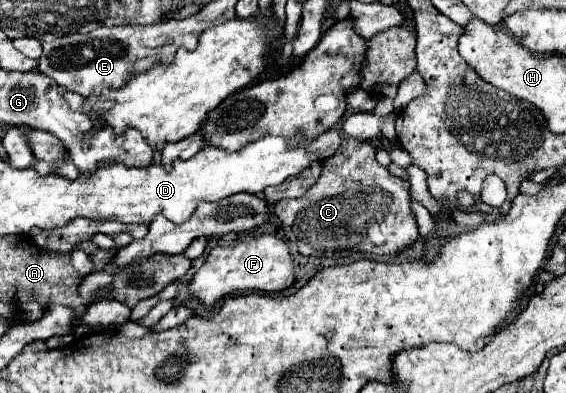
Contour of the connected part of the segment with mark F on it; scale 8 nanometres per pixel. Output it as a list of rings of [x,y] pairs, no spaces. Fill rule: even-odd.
[[[263,234],[259,238],[249,238],[243,242],[235,242],[231,246],[215,246],[211,248],[205,264],[197,270],[189,284],[189,294],[203,306],[213,308],[223,296],[231,292],[281,292],[293,284],[293,258],[289,254],[289,246],[271,234]]]

